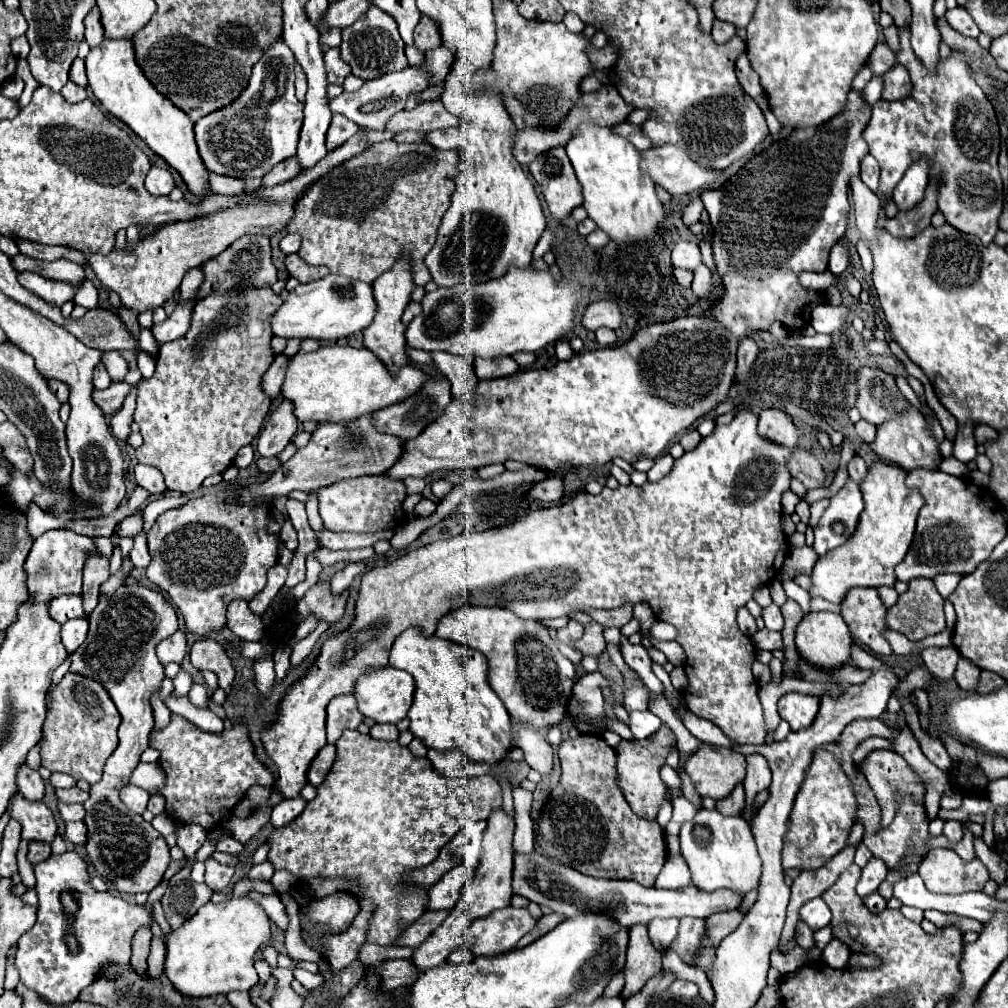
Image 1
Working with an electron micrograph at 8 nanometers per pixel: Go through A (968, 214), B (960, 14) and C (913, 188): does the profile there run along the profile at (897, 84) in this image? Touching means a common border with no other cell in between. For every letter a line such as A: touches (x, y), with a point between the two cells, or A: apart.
A: touches (911, 84)
B: apart
C: apart

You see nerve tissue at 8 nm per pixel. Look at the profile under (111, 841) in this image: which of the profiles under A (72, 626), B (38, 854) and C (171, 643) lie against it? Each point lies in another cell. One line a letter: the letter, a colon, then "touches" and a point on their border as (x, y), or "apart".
A: touches (85, 638)
B: apart
C: touches (158, 643)

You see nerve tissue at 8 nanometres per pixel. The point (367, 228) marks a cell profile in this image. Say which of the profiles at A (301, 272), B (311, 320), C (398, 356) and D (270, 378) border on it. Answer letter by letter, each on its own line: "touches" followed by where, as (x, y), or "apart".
A: touches (313, 264)
B: touches (351, 278)
C: touches (396, 263)
D: apart

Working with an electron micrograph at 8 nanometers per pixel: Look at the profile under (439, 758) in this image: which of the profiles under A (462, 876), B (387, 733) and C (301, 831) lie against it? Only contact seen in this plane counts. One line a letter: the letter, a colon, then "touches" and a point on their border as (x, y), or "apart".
A: apart
B: apart
C: touches (452, 777)

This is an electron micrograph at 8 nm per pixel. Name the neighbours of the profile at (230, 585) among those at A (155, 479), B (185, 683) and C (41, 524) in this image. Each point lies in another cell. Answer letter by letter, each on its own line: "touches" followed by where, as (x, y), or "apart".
A: apart
B: apart
C: apart

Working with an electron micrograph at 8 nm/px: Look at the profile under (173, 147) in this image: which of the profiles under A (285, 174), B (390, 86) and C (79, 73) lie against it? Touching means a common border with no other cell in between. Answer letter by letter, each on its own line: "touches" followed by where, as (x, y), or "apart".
A: apart
B: apart
C: touches (86, 73)

